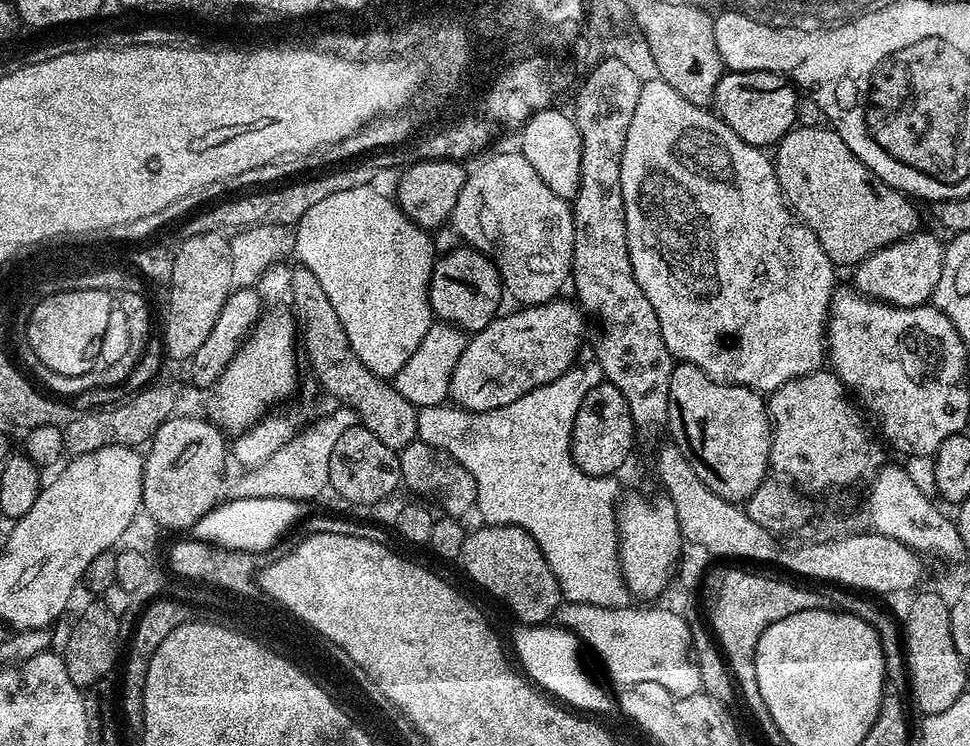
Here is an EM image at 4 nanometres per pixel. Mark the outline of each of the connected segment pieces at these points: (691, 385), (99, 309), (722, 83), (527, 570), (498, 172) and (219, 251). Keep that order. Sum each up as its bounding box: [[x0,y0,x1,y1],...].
[[666,362,772,505],[27,288,114,376],[712,72,798,149],[459,524,561,625],[451,152,574,305],[164,233,234,362]]

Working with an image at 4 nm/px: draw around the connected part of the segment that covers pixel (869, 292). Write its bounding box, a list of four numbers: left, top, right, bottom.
[854,230,946,308]

